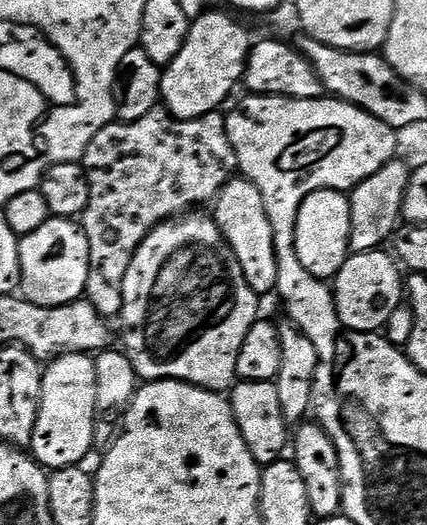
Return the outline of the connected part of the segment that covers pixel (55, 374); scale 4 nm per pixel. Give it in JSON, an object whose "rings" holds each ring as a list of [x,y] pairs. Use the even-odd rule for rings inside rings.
{"rings":[[[67,352],[48,361],[44,369],[43,398],[33,431],[31,455],[42,468],[76,468],[81,459],[95,448],[93,433],[99,423],[97,418],[97,383],[95,359],[84,352]]]}

